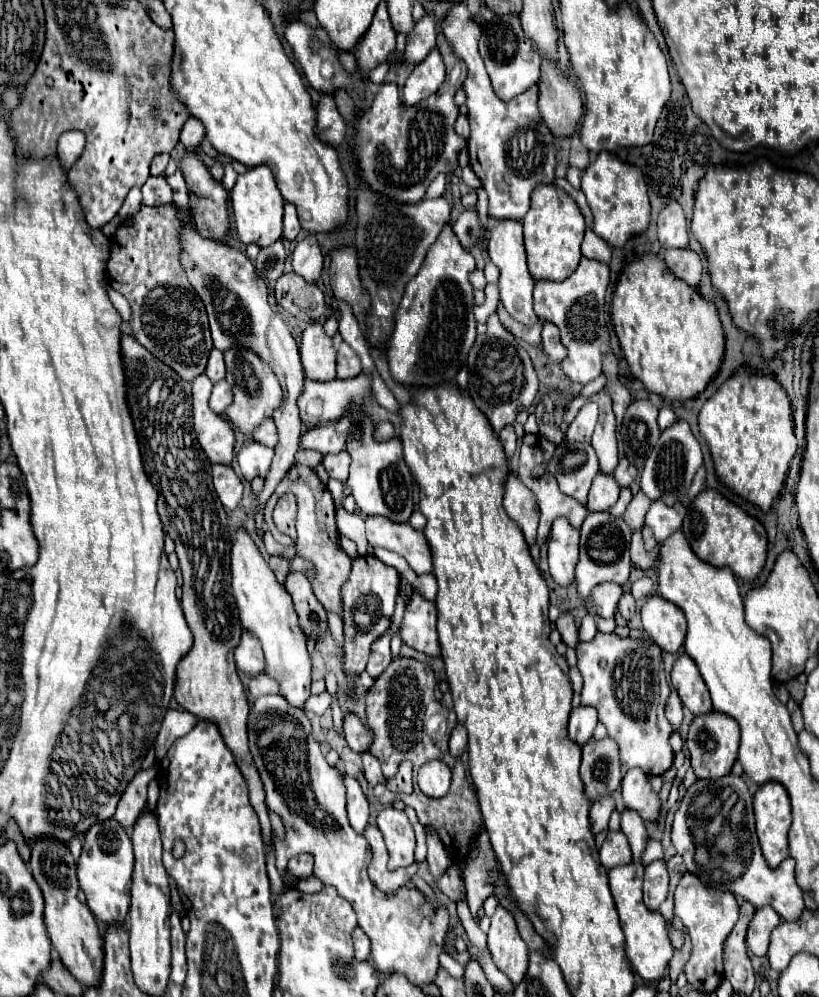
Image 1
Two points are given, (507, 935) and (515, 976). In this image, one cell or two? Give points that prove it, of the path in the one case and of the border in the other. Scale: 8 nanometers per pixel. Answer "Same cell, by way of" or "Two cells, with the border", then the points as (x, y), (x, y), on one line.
Same cell, by way of (512, 965)

